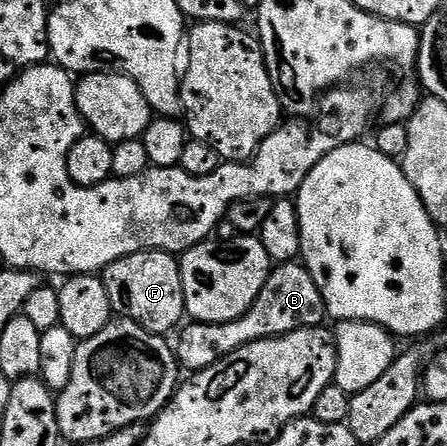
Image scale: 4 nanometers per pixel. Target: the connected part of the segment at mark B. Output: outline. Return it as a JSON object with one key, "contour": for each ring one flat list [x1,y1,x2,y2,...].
{"contour":[[304,263,279,264,270,271,259,298,255,298,252,306,239,318,218,324,186,323,180,329,182,332,177,344,175,340,177,363,184,371,186,368,186,373,202,372,207,366,251,342,286,336,300,328,320,328,326,323,325,320,327,313,323,294,319,294,319,286,315,286,315,278,311,278]]}

